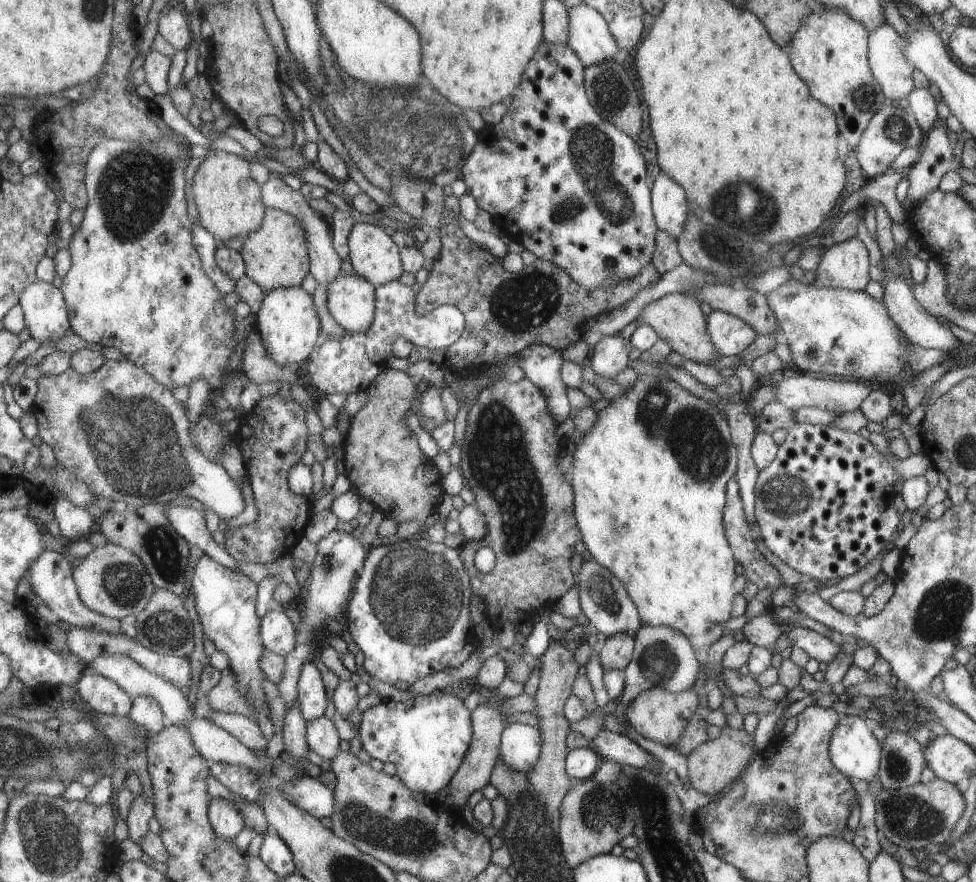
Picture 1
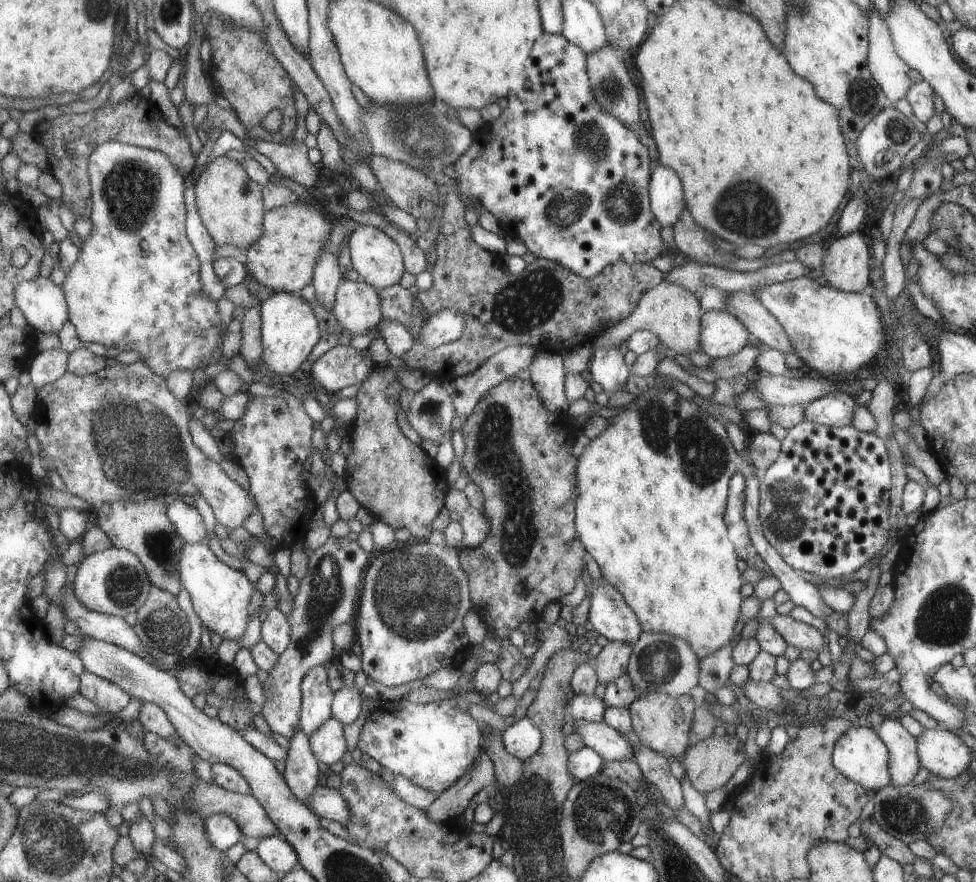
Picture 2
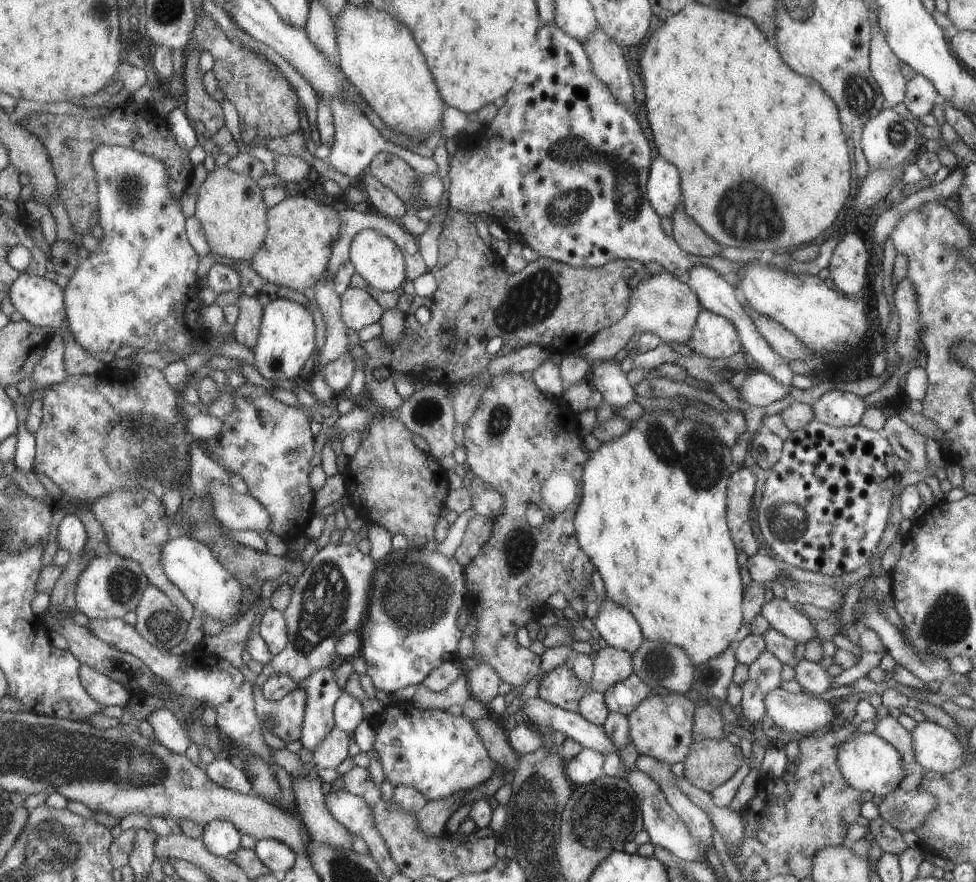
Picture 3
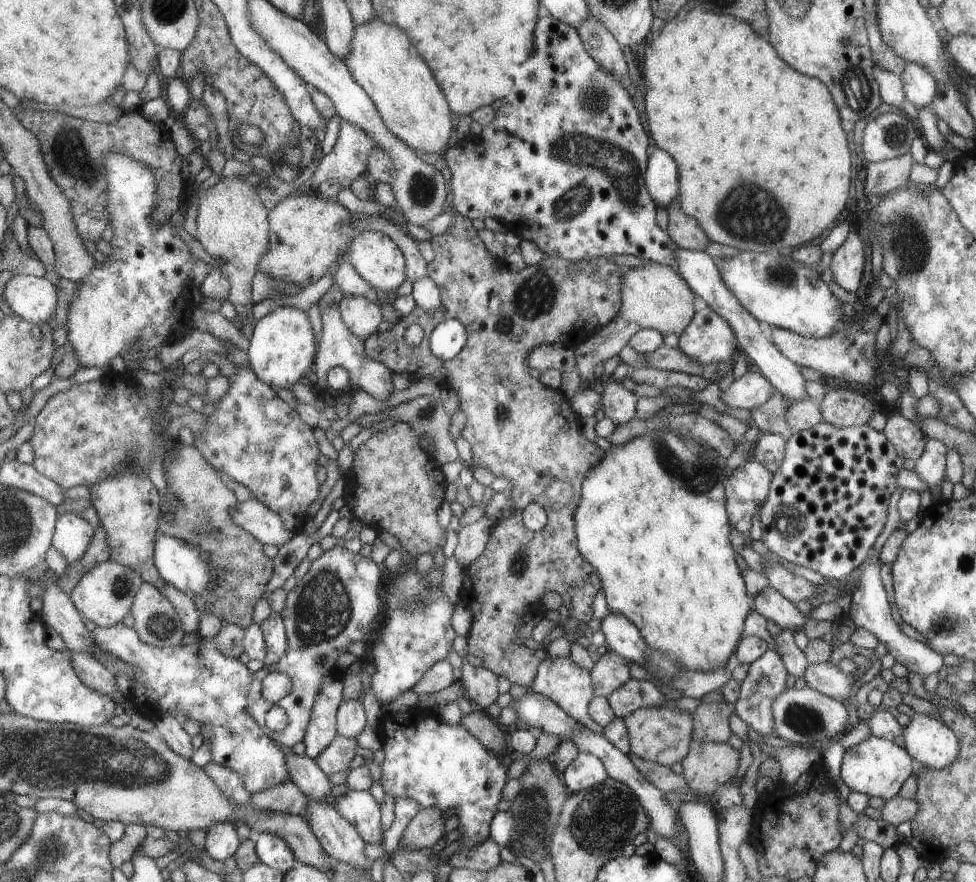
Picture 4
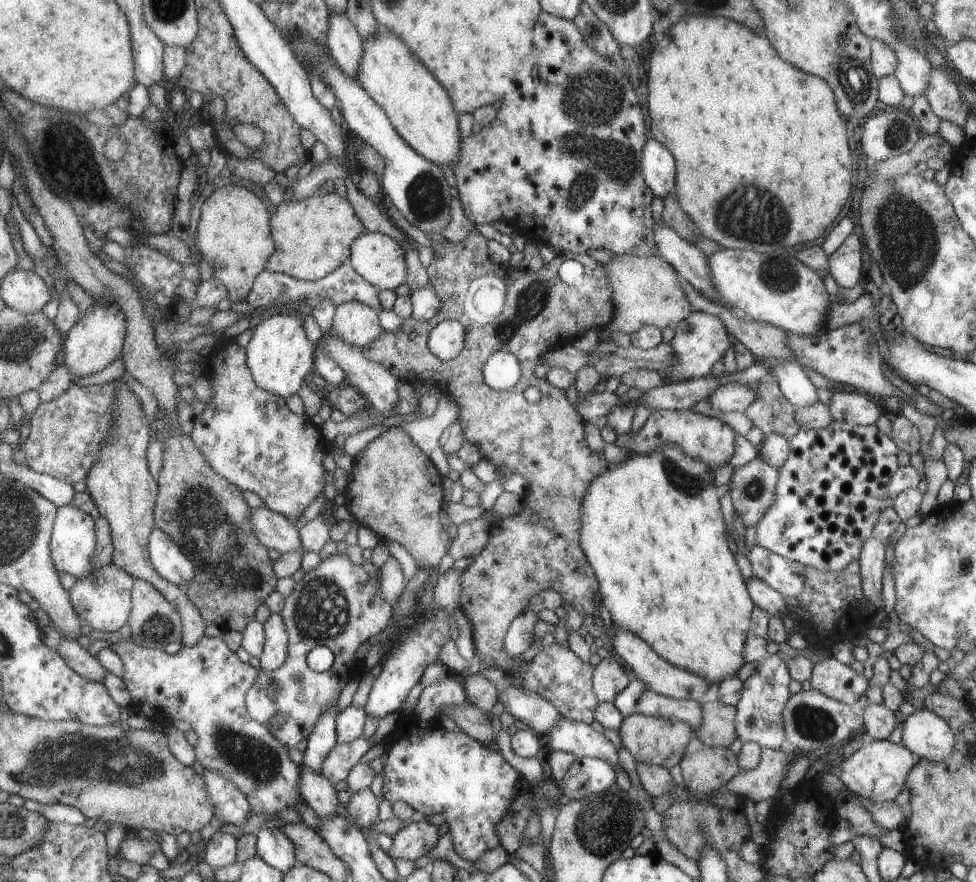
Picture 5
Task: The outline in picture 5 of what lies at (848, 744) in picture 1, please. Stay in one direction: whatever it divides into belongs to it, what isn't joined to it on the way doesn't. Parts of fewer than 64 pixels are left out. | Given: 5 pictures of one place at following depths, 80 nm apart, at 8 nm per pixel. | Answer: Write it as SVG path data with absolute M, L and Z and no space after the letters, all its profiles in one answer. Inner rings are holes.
M875 739L867 746L853 752L830 772L846 787L847 791L872 803L891 802L897 792L904 787L912 767L918 764L919 758L902 745L891 744L888 739Z

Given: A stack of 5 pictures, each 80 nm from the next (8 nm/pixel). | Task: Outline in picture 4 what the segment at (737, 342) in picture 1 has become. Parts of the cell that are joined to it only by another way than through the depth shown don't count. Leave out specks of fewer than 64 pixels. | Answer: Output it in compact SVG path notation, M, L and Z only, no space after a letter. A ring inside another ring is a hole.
M702 304L685 331L679 332L677 348L681 354L685 354L685 358L691 358L691 362L697 362L699 366L709 366L732 358L731 354L735 352L735 338L729 324L725 326L725 320L721 316Z

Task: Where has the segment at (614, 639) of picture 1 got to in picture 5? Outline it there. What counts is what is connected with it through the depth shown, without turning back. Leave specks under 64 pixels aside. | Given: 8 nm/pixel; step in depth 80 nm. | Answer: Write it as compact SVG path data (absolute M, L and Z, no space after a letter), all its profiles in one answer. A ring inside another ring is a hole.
M611 657L603 658L594 666L593 690L598 702L614 702L627 685L627 674Z

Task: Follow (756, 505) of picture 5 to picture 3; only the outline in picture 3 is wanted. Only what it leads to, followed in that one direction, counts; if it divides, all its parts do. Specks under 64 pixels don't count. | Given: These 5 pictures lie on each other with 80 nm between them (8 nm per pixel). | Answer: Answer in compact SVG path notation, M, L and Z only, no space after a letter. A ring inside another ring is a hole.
M739 465L727 484L727 525L735 538L735 548L747 556L757 552L749 519L755 482L756 477L750 469Z

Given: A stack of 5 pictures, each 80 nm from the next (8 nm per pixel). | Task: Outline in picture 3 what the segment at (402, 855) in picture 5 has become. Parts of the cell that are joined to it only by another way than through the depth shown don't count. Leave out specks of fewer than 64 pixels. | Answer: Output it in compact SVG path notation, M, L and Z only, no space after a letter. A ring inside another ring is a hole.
M467 791L455 792L447 798L429 800L427 806L417 812L419 828L427 836L441 836L446 832L445 828L449 818L463 806L463 798L467 796Z

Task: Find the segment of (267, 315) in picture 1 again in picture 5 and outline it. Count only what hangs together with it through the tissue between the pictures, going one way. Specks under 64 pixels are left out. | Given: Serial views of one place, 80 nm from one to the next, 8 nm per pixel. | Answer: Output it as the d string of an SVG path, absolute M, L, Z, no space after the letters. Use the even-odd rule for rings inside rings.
M275 314L254 323L252 340L247 344L248 364L259 388L281 398L296 395L315 370L315 348L307 330L293 314Z

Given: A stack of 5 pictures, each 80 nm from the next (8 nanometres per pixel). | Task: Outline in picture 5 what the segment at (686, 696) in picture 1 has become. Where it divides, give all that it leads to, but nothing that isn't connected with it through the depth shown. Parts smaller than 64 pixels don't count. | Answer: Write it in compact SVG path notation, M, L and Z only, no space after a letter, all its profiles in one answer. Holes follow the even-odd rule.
M630 715L623 718L618 729L622 747L631 754L637 764L649 764L669 769L677 765L685 755L687 744L693 733L685 722L661 718L661 716Z

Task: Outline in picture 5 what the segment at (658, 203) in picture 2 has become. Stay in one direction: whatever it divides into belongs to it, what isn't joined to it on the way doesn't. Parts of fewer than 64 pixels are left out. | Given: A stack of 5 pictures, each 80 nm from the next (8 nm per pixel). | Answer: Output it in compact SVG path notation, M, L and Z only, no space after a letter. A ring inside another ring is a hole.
M655 138L643 144L639 162L642 178L655 196L663 199L667 192L674 190L675 164L671 154Z

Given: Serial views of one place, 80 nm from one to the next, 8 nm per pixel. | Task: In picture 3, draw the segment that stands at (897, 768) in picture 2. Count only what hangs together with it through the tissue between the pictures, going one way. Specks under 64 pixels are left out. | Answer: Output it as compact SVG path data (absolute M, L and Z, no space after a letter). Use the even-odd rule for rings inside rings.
M887 715L875 719L873 734L899 750L899 754L903 756L903 776L909 775L911 772L910 764L914 758L908 726L900 725L897 720Z

